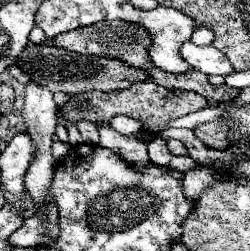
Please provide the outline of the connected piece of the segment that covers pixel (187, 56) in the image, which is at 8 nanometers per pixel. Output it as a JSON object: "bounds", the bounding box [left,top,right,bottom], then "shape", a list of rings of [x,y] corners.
{"bounds":[180,41,232,77],"shape":[[[186,41],[180,47],[180,57],[184,57],[184,61],[188,61],[188,65],[192,69],[198,69],[206,75],[222,75],[226,77],[228,73],[232,73],[232,65],[226,59],[226,55],[222,51],[218,51],[214,45],[206,45],[206,47],[196,47],[192,41]]]}

